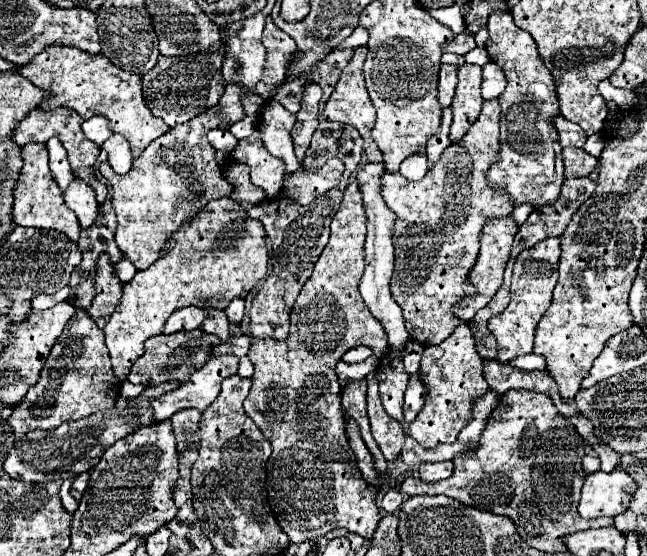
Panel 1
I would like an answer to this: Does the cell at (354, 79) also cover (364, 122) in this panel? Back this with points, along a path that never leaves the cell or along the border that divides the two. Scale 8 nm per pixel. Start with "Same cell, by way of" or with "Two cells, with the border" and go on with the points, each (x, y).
Same cell, by way of (361, 110)

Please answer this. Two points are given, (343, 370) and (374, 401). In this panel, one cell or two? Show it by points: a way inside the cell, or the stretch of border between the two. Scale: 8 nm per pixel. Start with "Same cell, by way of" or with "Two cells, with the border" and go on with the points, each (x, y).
Two cells, with the border (366, 378), (368, 376), (368, 373), (376, 371)

